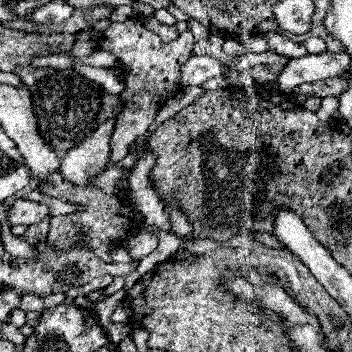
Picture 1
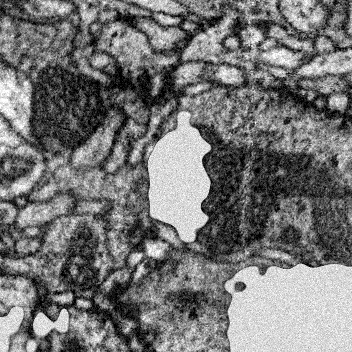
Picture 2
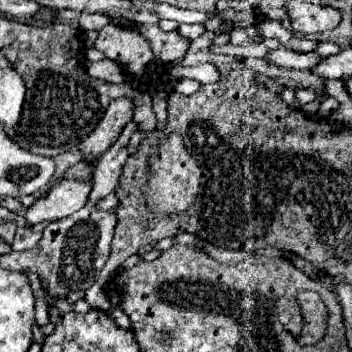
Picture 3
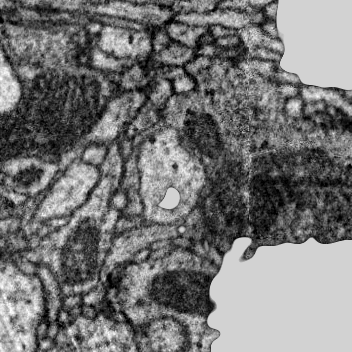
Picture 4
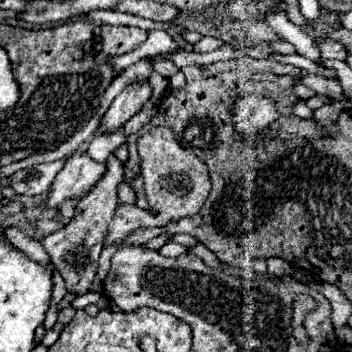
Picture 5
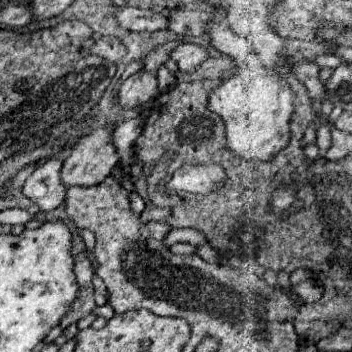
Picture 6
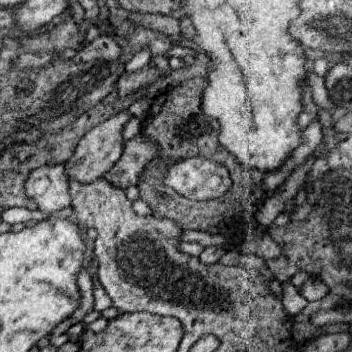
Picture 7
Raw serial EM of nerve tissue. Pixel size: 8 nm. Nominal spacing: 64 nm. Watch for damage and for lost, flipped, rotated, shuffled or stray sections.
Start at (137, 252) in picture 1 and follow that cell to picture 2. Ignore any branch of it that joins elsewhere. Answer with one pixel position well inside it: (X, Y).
(155, 249)

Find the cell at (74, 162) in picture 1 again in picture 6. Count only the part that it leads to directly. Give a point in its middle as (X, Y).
(141, 87)

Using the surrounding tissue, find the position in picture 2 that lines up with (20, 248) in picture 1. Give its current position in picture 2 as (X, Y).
(26, 249)

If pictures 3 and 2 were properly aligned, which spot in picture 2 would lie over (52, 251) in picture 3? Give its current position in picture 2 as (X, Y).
(55, 250)

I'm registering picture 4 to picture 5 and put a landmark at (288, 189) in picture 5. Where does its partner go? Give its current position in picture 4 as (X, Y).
(292, 188)

